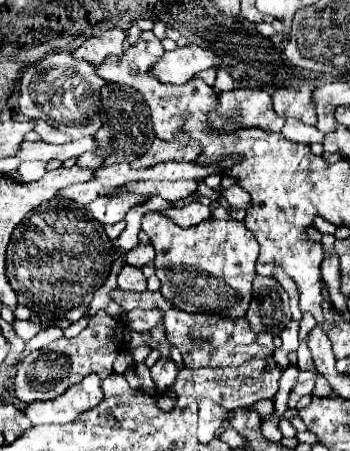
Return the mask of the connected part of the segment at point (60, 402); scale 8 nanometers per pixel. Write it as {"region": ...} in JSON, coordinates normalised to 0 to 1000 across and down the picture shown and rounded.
{"region":[[[251,831],[223,854],[206,854],[183,876],[137,889],[91,889],[74,898],[69,920],[91,933],[91,942],[131,938],[206,938],[229,916],[274,902],[291,885],[286,840],[274,831]]]}

